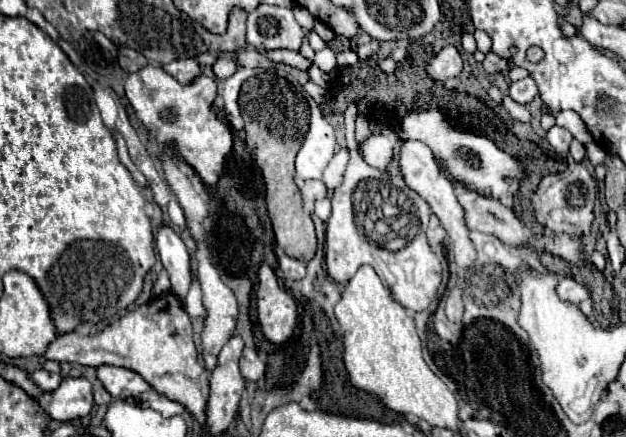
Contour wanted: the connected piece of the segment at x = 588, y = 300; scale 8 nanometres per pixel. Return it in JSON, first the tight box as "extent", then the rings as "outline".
{"extent":[558,277,592,315],"outline":[[[564,277],[564,279],[560,281],[558,293],[560,293],[562,299],[578,303],[580,309],[582,309],[586,315],[592,313],[592,297],[590,297],[590,291],[588,291],[582,283],[574,281],[572,277]]]}

